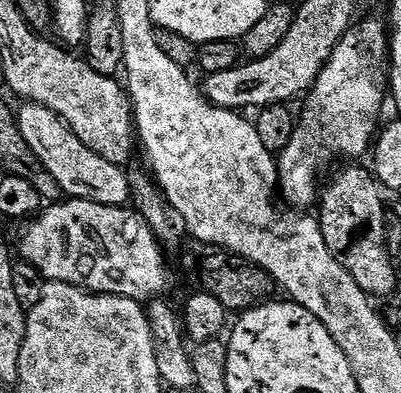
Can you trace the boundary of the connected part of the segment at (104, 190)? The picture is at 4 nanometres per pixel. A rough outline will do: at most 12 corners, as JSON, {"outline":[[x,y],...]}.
{"outline":[[24,103],[21,137],[68,197],[131,200],[127,172],[53,110]]}

